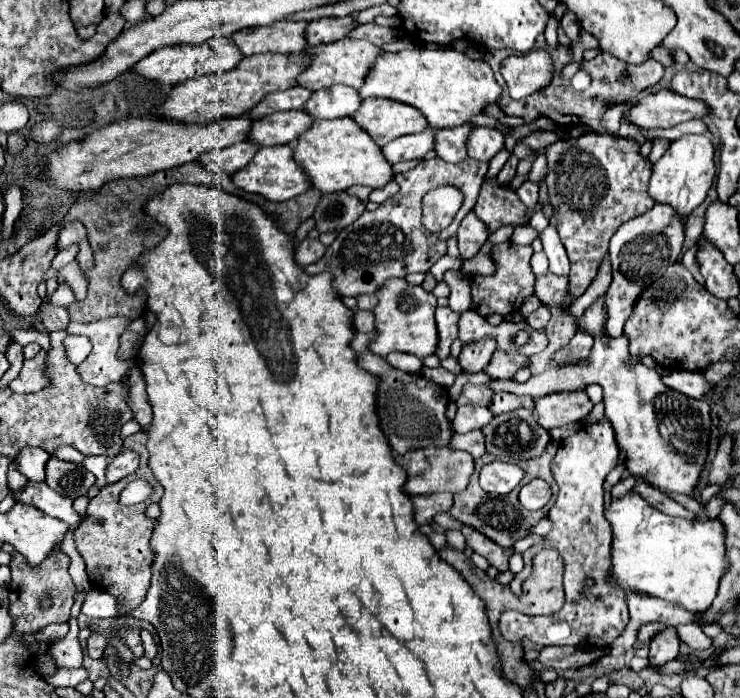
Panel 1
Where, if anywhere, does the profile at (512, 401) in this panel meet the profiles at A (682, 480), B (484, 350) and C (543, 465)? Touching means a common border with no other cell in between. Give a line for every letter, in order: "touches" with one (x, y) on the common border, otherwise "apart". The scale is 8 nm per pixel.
A: touches (515, 394)
B: apart
C: apart

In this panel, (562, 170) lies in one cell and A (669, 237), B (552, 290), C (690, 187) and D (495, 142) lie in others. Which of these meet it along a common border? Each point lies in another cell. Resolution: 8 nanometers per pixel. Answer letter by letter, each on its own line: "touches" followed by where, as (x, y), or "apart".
A: touches (626, 221)
B: touches (567, 289)
C: touches (648, 183)
D: apart

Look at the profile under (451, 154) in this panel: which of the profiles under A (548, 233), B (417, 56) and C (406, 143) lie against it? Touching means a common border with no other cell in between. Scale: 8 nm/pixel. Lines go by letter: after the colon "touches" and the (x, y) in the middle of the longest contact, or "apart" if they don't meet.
A: apart
B: touches (451, 127)
C: touches (433, 138)

